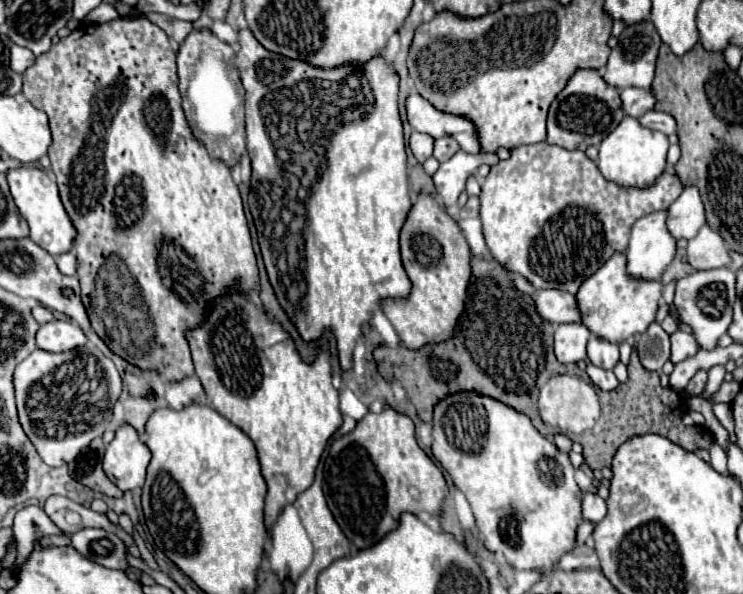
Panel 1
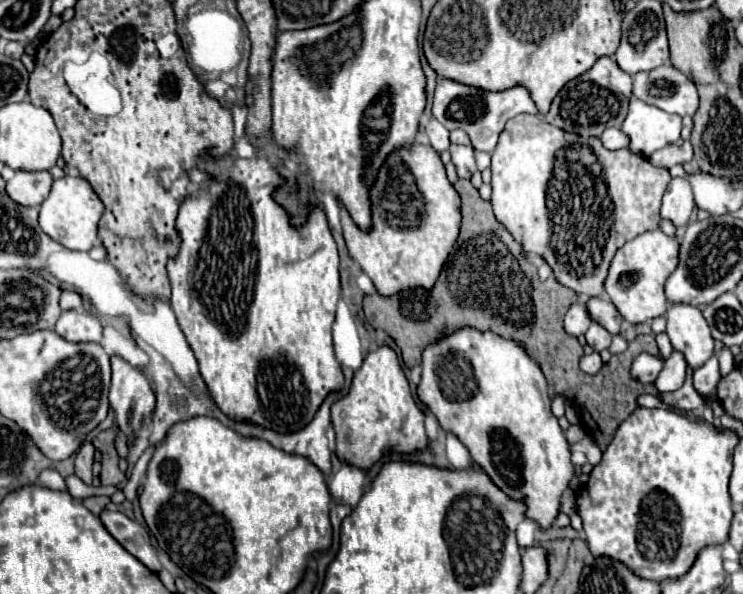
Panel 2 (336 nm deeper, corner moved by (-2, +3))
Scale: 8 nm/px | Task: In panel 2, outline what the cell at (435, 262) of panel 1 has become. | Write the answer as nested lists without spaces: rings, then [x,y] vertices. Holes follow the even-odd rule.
[[[413,144],[407,148],[395,150],[387,162],[379,170],[379,178],[371,188],[371,208],[373,208],[373,230],[361,232],[353,220],[349,218],[347,210],[341,206],[341,224],[343,236],[349,248],[351,258],[361,266],[361,270],[373,280],[377,292],[381,296],[393,296],[403,288],[433,288],[455,240],[459,238],[459,194],[451,186],[445,174],[445,166],[439,160],[439,154],[431,146]]]

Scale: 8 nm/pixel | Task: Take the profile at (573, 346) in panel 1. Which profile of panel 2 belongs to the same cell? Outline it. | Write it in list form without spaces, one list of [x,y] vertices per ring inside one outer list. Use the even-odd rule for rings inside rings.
[[[577,302],[569,308],[569,312],[565,314],[565,332],[569,336],[581,336],[587,332],[587,328],[591,326],[591,318],[587,314],[587,308],[583,302]]]

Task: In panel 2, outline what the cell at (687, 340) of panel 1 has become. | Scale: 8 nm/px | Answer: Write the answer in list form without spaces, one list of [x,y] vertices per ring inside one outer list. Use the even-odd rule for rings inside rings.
[[[673,304],[667,310],[667,336],[674,350],[685,356],[689,368],[699,368],[715,354],[715,340],[699,308]]]

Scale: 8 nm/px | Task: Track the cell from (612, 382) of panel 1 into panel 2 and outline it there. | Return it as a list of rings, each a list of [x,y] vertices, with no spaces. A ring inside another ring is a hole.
[[[597,352],[581,358],[581,370],[587,374],[597,374],[601,370],[601,366],[603,366],[603,362],[601,362],[601,356]]]

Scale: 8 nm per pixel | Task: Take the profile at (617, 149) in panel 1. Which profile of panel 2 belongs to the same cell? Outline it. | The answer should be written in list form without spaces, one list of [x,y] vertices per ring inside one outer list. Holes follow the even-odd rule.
[[[631,98],[629,114],[621,130],[629,136],[629,152],[649,158],[655,150],[679,140],[681,116],[667,114],[637,98]]]

